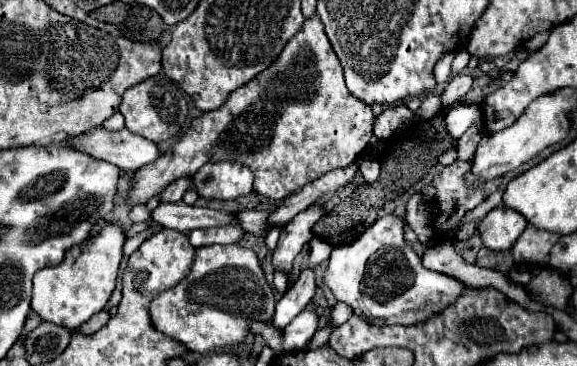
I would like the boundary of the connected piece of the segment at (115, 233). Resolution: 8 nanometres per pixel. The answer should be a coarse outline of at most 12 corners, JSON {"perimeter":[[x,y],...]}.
{"perimeter":[[118,224],[34,276],[32,310],[76,330],[108,304]]}

